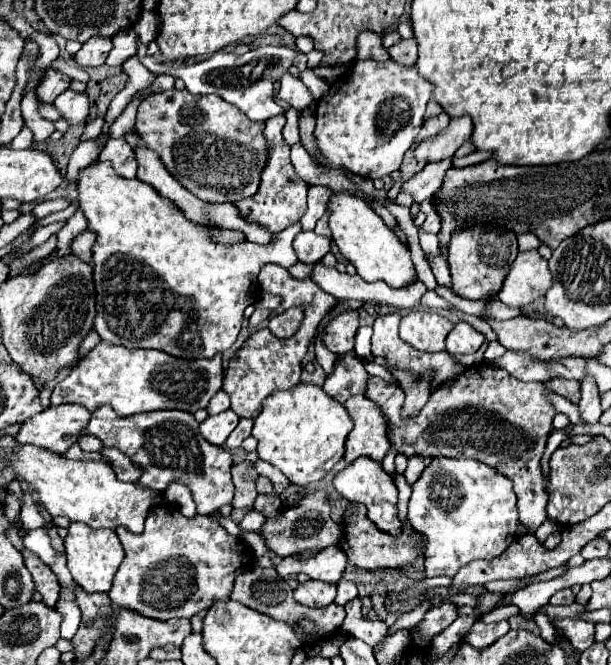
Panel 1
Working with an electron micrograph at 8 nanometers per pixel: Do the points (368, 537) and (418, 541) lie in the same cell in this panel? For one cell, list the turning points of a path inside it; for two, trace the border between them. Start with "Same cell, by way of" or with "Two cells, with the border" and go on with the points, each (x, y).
Same cell, by way of (393, 542)

